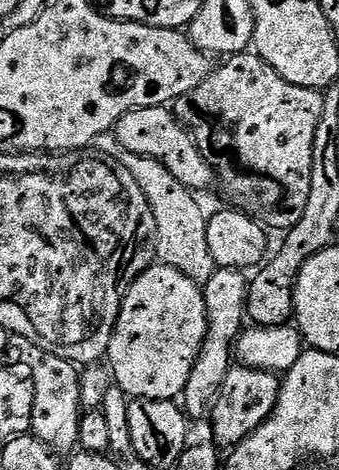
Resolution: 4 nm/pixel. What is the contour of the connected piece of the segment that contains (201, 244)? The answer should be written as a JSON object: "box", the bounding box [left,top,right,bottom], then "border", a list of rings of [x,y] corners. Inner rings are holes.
{"box":[93,131,217,284],"border":[[[114,131],[99,134],[93,144],[96,151],[115,158],[127,167],[127,170],[135,175],[135,186],[143,190],[148,198],[148,204],[155,214],[157,224],[157,257],[160,263],[179,270],[197,283],[204,284],[209,281],[217,267],[211,257],[211,250],[208,249],[206,228],[208,217],[195,200],[196,195],[178,182],[159,161],[131,154],[129,150],[124,149],[119,144],[118,136]]]}

